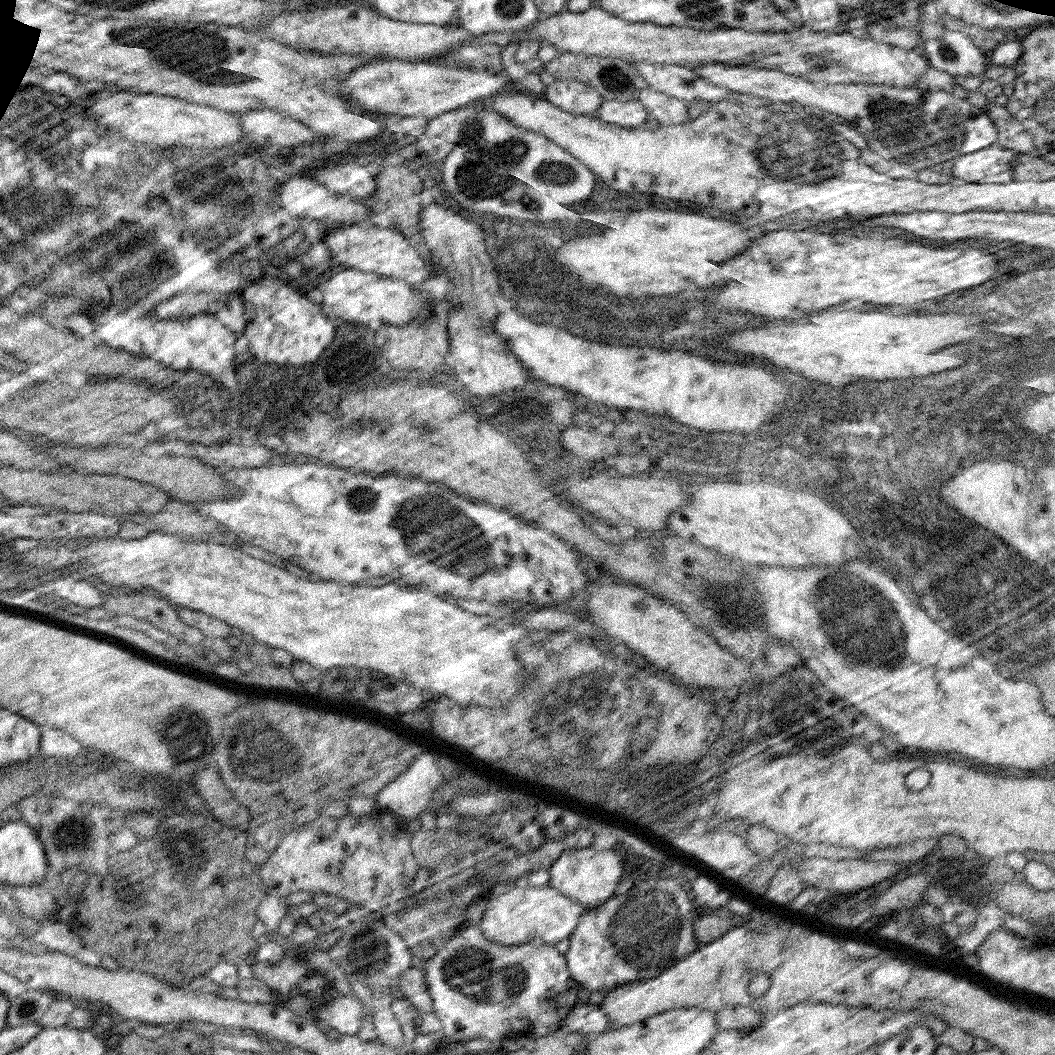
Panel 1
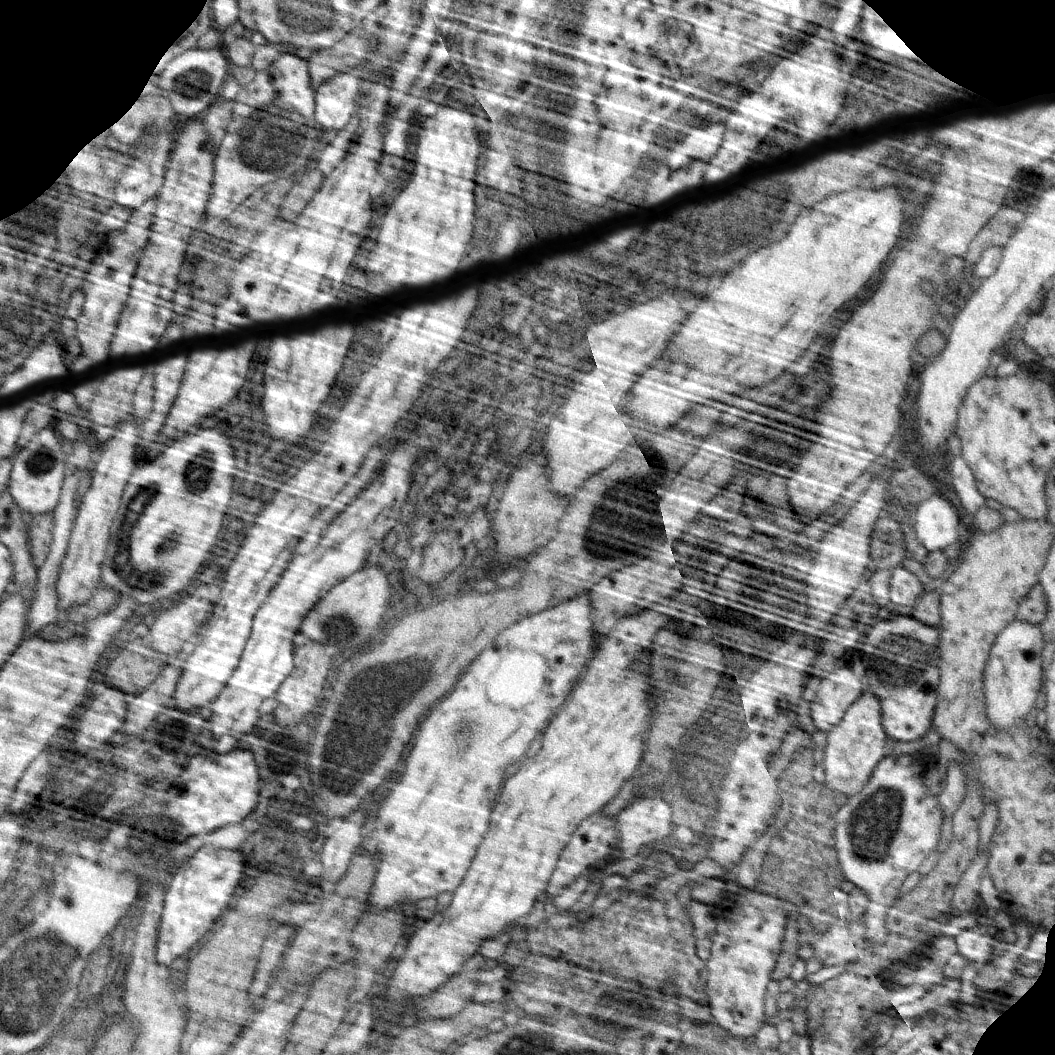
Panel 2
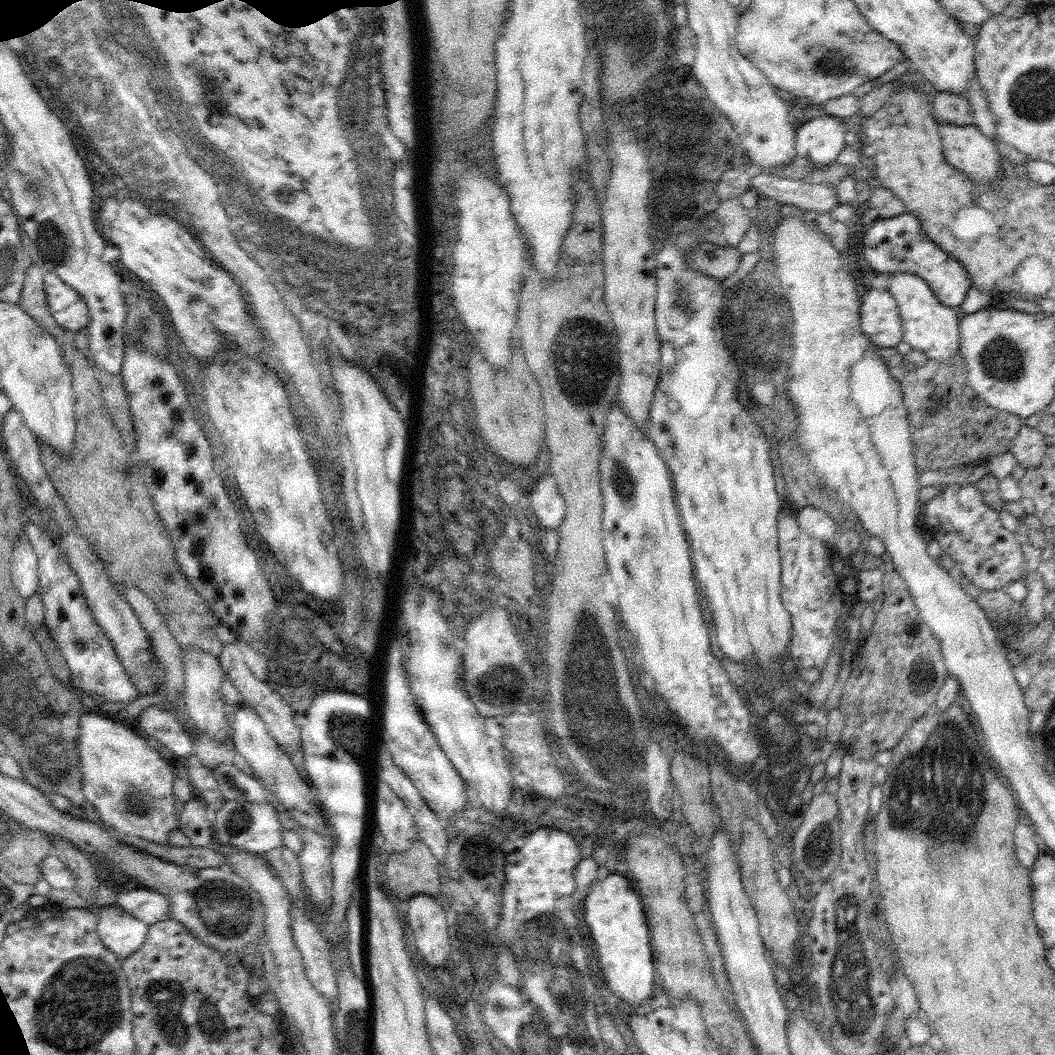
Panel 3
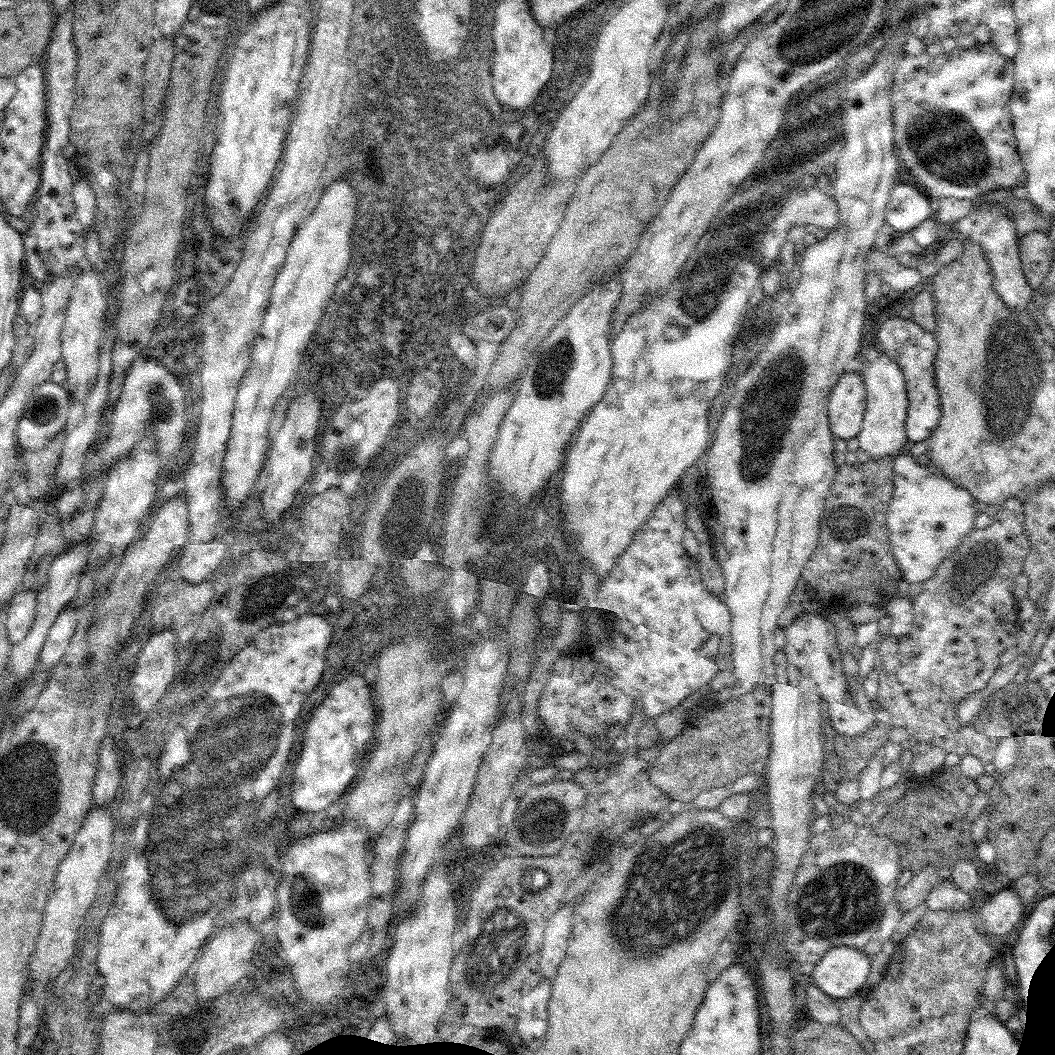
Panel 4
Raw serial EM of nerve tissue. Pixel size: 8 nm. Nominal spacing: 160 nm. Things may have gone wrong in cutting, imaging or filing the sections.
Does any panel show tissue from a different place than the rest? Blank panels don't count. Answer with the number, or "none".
none

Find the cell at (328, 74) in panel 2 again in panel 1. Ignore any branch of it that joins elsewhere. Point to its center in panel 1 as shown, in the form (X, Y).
(1028, 167)

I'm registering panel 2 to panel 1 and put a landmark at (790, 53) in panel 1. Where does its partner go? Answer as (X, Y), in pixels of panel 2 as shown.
(164, 226)

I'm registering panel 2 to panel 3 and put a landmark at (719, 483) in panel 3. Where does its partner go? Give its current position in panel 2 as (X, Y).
(630, 697)

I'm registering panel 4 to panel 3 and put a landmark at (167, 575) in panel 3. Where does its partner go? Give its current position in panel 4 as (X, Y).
(106, 173)

